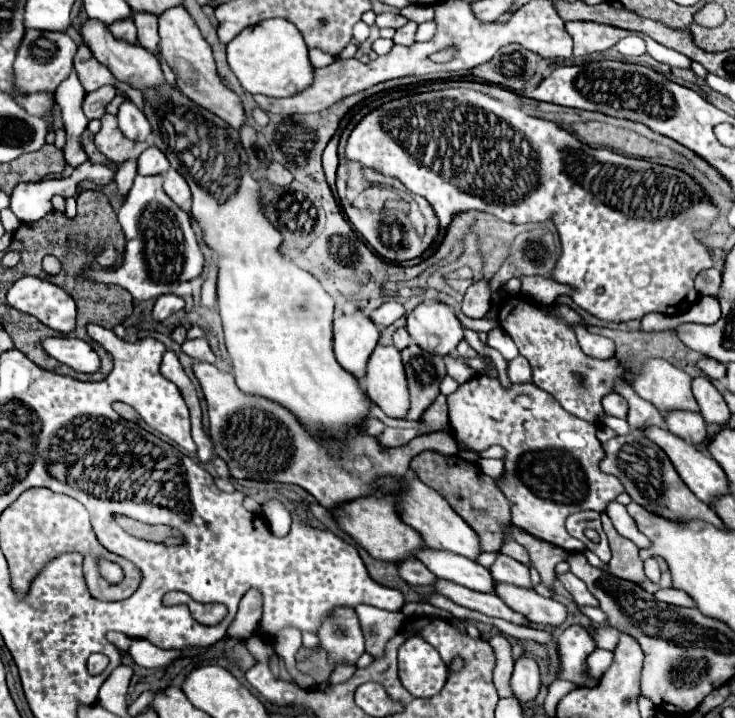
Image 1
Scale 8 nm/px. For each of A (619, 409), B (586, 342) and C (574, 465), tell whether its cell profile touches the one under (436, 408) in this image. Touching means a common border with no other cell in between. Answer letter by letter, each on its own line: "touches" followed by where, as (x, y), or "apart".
A: apart
B: apart
C: touches (447, 409)

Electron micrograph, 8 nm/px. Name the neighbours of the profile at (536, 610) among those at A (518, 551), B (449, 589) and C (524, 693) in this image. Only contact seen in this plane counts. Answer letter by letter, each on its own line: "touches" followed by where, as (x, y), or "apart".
A: apart
B: touches (511, 608)
C: apart

